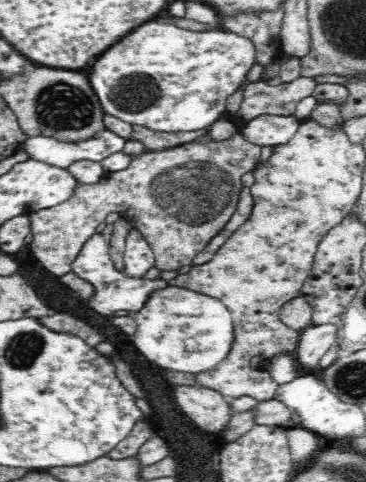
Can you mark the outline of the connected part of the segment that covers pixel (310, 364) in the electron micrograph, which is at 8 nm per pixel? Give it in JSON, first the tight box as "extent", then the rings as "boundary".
{"extent":[295,323,337,374],"boundary":[[[328,323],[311,325],[299,334],[295,350],[297,364],[306,374],[318,370],[320,360],[334,345],[337,345],[336,325]]]}

